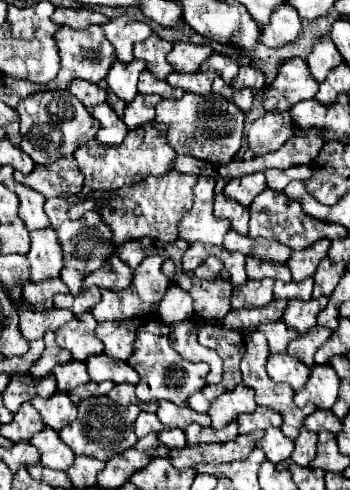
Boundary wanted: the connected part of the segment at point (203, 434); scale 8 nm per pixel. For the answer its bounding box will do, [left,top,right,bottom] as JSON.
[184,424,214,446]

